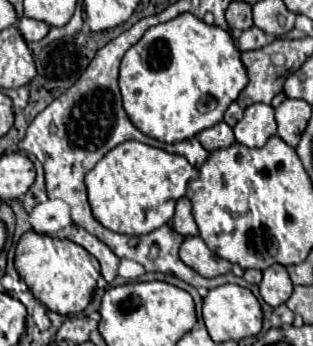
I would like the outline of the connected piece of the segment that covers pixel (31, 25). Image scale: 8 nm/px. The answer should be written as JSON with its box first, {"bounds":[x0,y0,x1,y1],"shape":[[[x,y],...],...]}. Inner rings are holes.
{"bounds":[17,17,49,41],"shape":[[[21,17],[17,29],[19,29],[19,33],[23,35],[25,41],[41,41],[41,39],[47,35],[49,25],[43,23],[43,21],[29,19],[29,17]]]}

